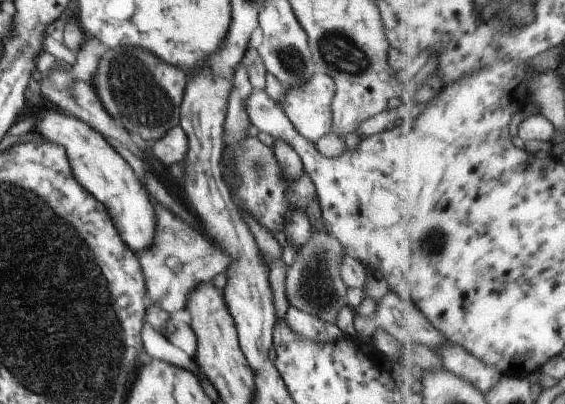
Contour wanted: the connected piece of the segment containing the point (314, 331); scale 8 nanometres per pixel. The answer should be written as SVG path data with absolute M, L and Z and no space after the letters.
M290 305L283 318L290 329L300 333L300 337L306 337L316 343L336 343L343 338L342 331L335 323L326 323L318 315L302 311L294 305Z

